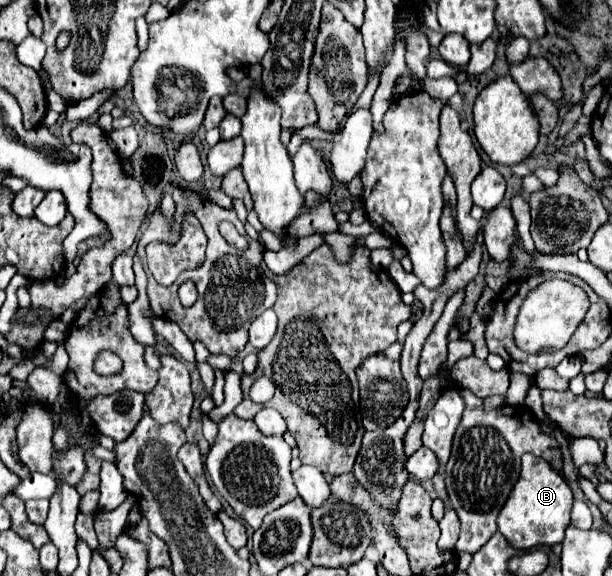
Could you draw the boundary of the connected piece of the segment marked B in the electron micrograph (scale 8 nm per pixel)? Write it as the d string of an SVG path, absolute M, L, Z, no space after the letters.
M525 454L521 476L499 512L497 528L517 550L529 550L541 544L553 546L563 540L565 524L569 524L571 504L573 492L565 484L565 480L551 468L551 464L543 458L535 458L533 454Z

